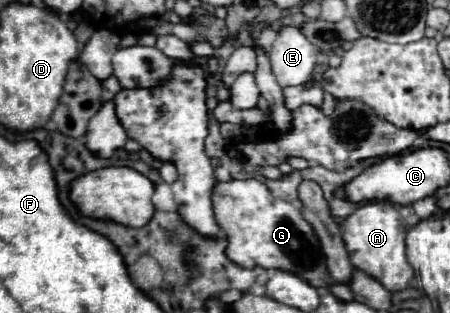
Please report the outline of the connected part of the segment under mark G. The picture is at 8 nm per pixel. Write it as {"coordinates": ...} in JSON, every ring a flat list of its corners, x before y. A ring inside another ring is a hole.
{"coordinates":[[230,179,214,185,212,207,220,229,228,237,226,255,234,263,246,269,294,269,294,273,302,273,302,277,306,277,306,281,310,281,316,289,328,285,328,281,322,279,328,269,318,237,310,223,302,217,296,203,274,199,268,187,258,179]]}

